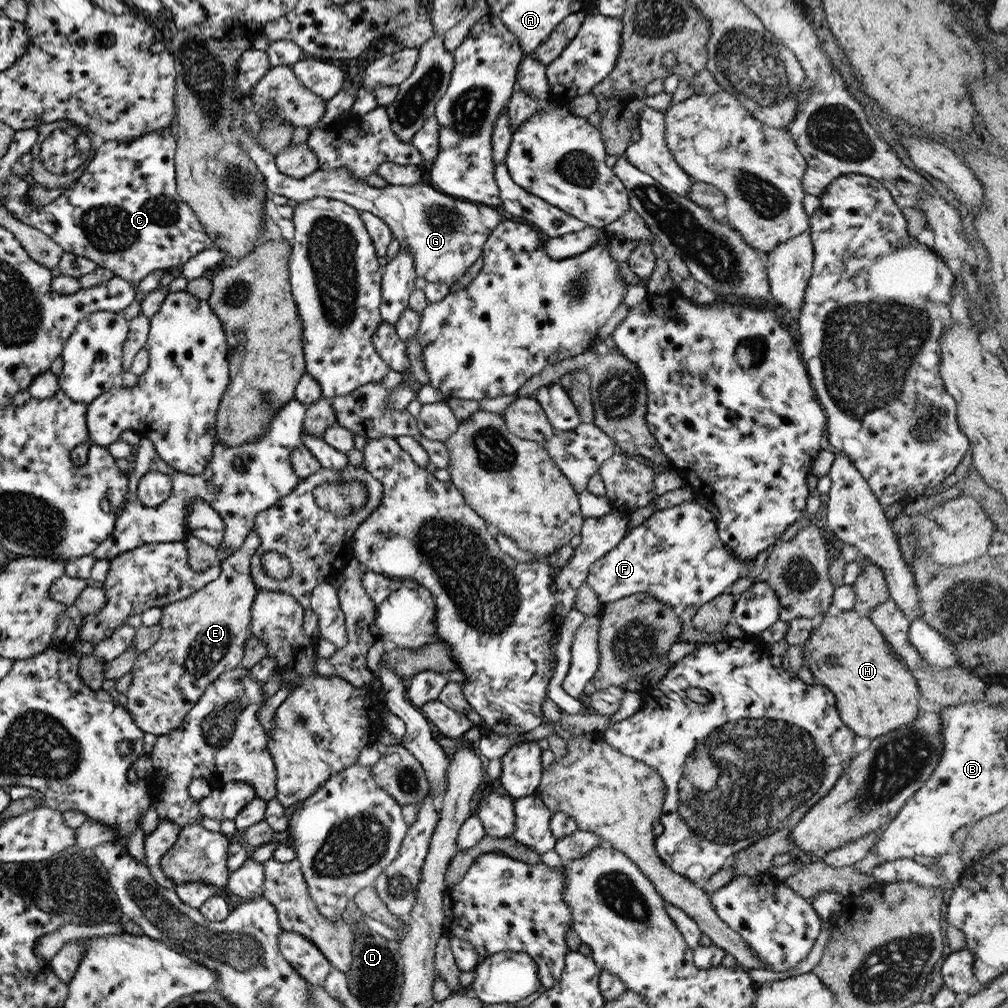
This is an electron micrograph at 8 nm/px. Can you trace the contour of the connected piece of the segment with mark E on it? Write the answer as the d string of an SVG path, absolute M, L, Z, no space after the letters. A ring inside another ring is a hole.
M249 532L233 556L219 562L221 573L216 580L203 585L187 598L161 608L159 638L149 649L136 655L129 672L132 675L131 684L122 696L126 700L125 709L142 733L155 734L156 738L181 727L185 714L199 700L205 687L220 674L240 666L245 642L250 638L250 608L257 591L250 576L250 557L255 553L258 539L255 532Z

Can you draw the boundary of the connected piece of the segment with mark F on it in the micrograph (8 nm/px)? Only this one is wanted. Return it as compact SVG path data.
M683 502L672 508L656 510L645 522L635 526L614 548L591 564L586 581L602 605L642 592L679 612L687 606L695 605L698 608L715 596L728 592L731 585L737 579L747 576L751 568L751 563L739 563L717 539L714 518L707 509Z

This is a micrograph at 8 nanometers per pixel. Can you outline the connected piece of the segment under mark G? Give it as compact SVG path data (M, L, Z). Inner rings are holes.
M239 104L235 115L230 122L230 129L235 135L240 150L257 166L261 175L265 177L263 183L271 196L278 194L288 200L301 202L314 196L329 197L340 200L355 210L370 212L378 216L389 228L392 236L399 242L399 246L407 247L413 257L415 276L421 276L426 282L443 283L448 287L457 281L471 263L480 257L481 247L489 233L499 224L503 218L495 207L475 204L467 200L457 200L437 191L428 181L415 185L385 185L381 188L373 188L361 179L353 177L349 171L343 168L329 170L317 169L309 178L293 179L282 175L274 164L274 156L267 153L259 143L257 136L250 136L243 128L245 114Z

